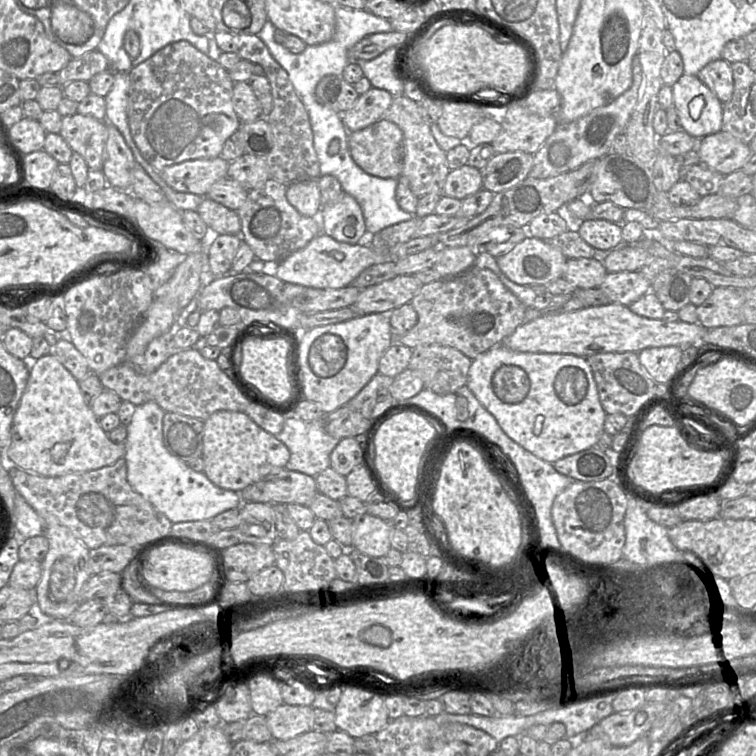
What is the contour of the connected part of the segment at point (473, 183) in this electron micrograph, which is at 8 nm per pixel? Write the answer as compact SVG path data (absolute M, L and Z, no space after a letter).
M468 164L450 170L443 189L443 195L464 200L483 189L482 174L479 169Z

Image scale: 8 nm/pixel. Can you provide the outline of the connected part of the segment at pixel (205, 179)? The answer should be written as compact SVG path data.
M220 156L189 160L165 167L160 175L175 191L206 196L216 182L228 177L229 163Z

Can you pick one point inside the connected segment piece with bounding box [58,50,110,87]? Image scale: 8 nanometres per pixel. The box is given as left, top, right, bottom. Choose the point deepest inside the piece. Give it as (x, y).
(83, 68)

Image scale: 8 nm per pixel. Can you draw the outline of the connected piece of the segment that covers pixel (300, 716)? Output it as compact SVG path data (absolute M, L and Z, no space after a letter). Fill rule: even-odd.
M283 703L266 715L273 740L288 740L312 730L313 707Z

